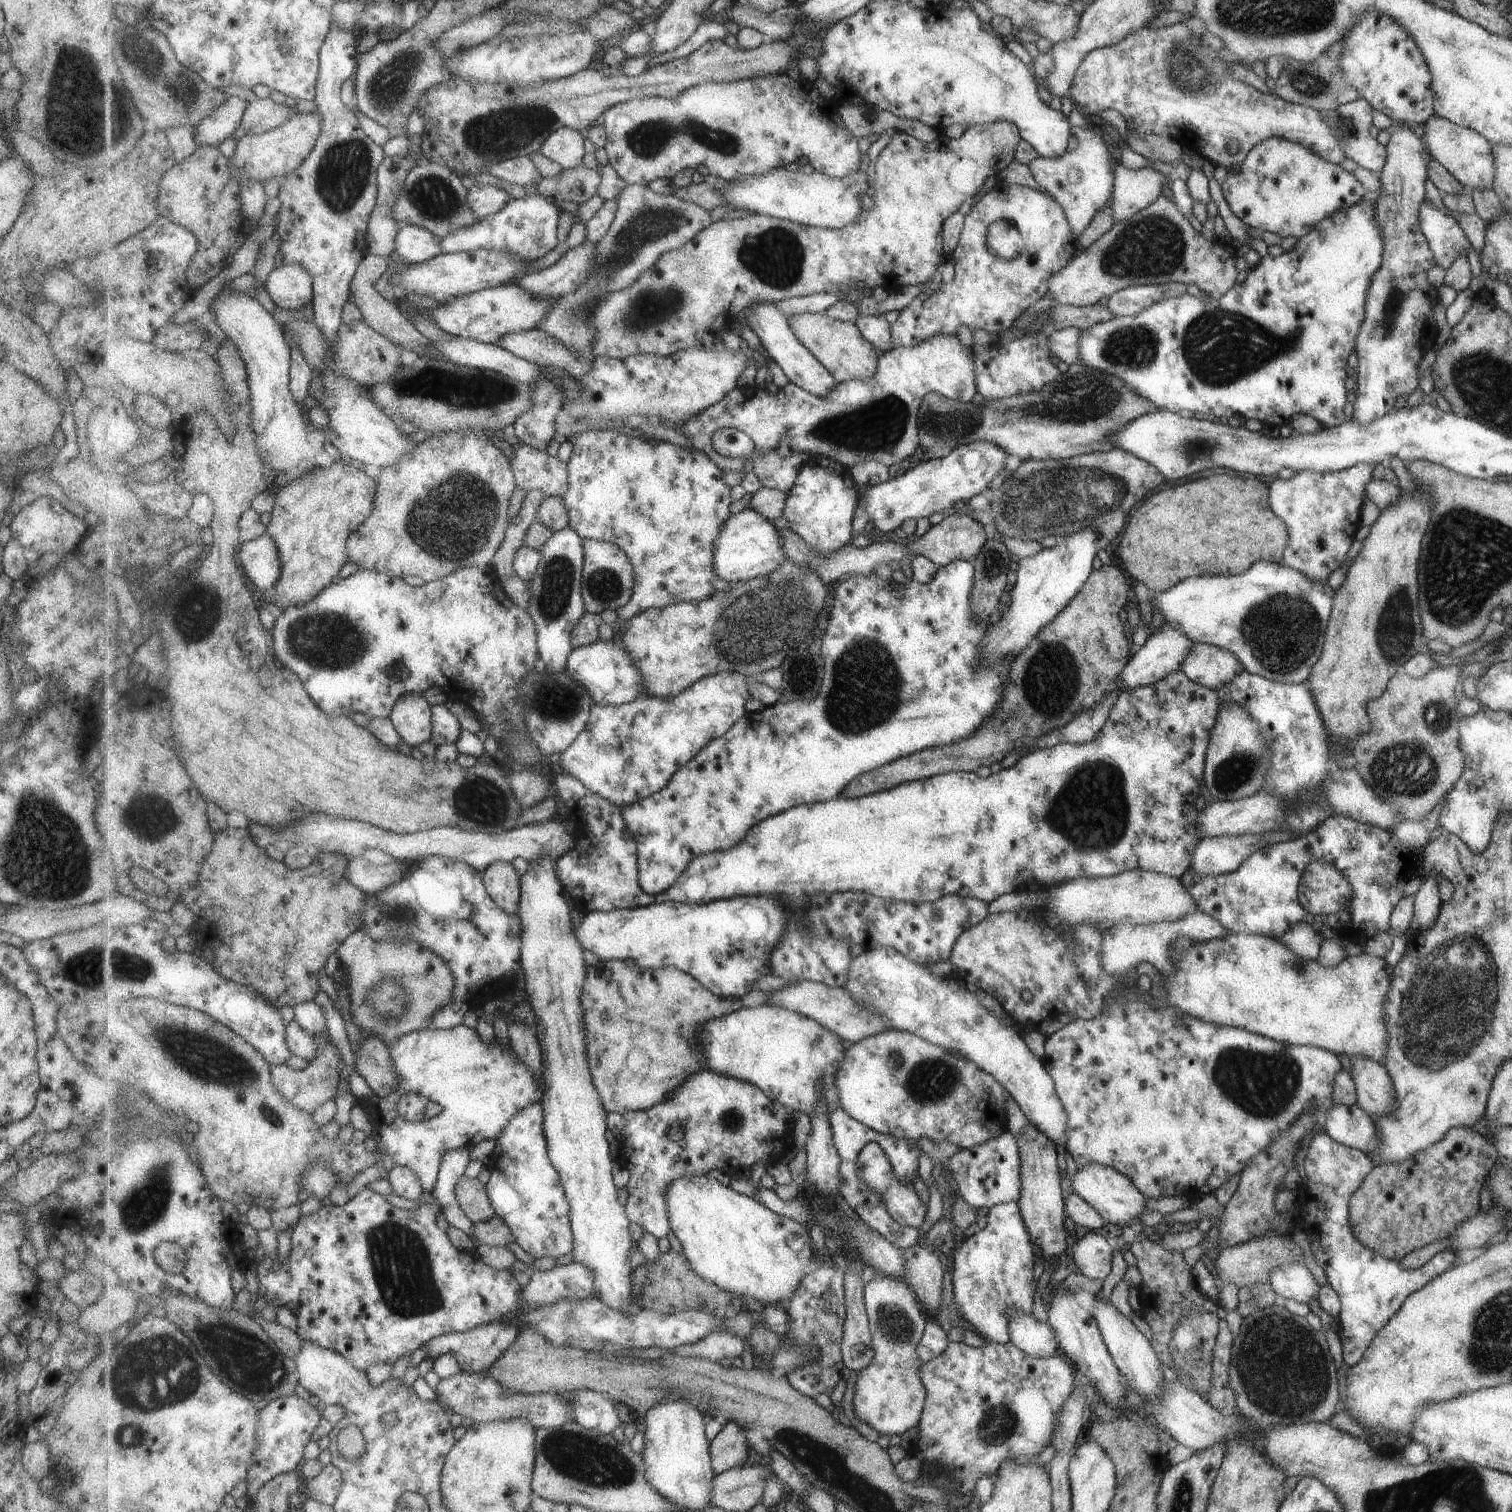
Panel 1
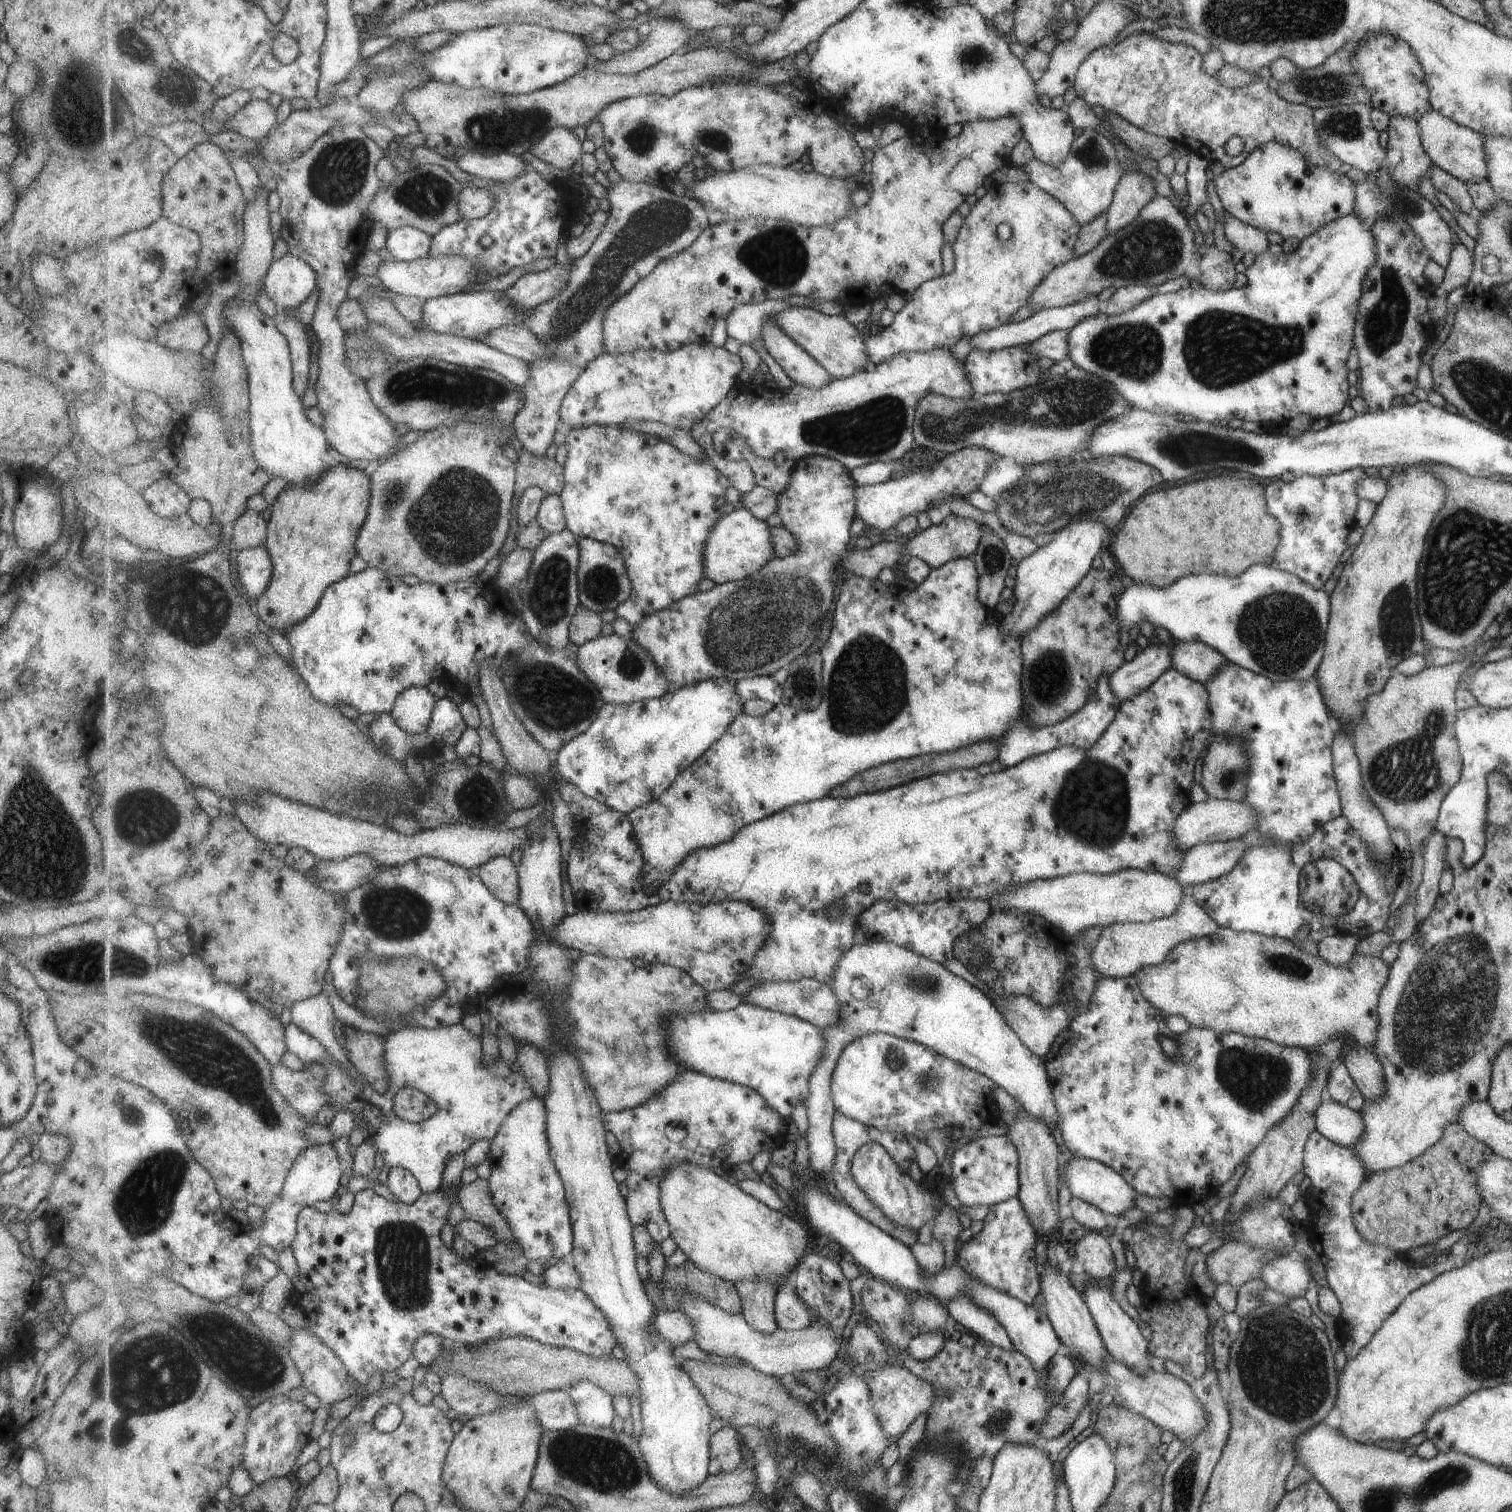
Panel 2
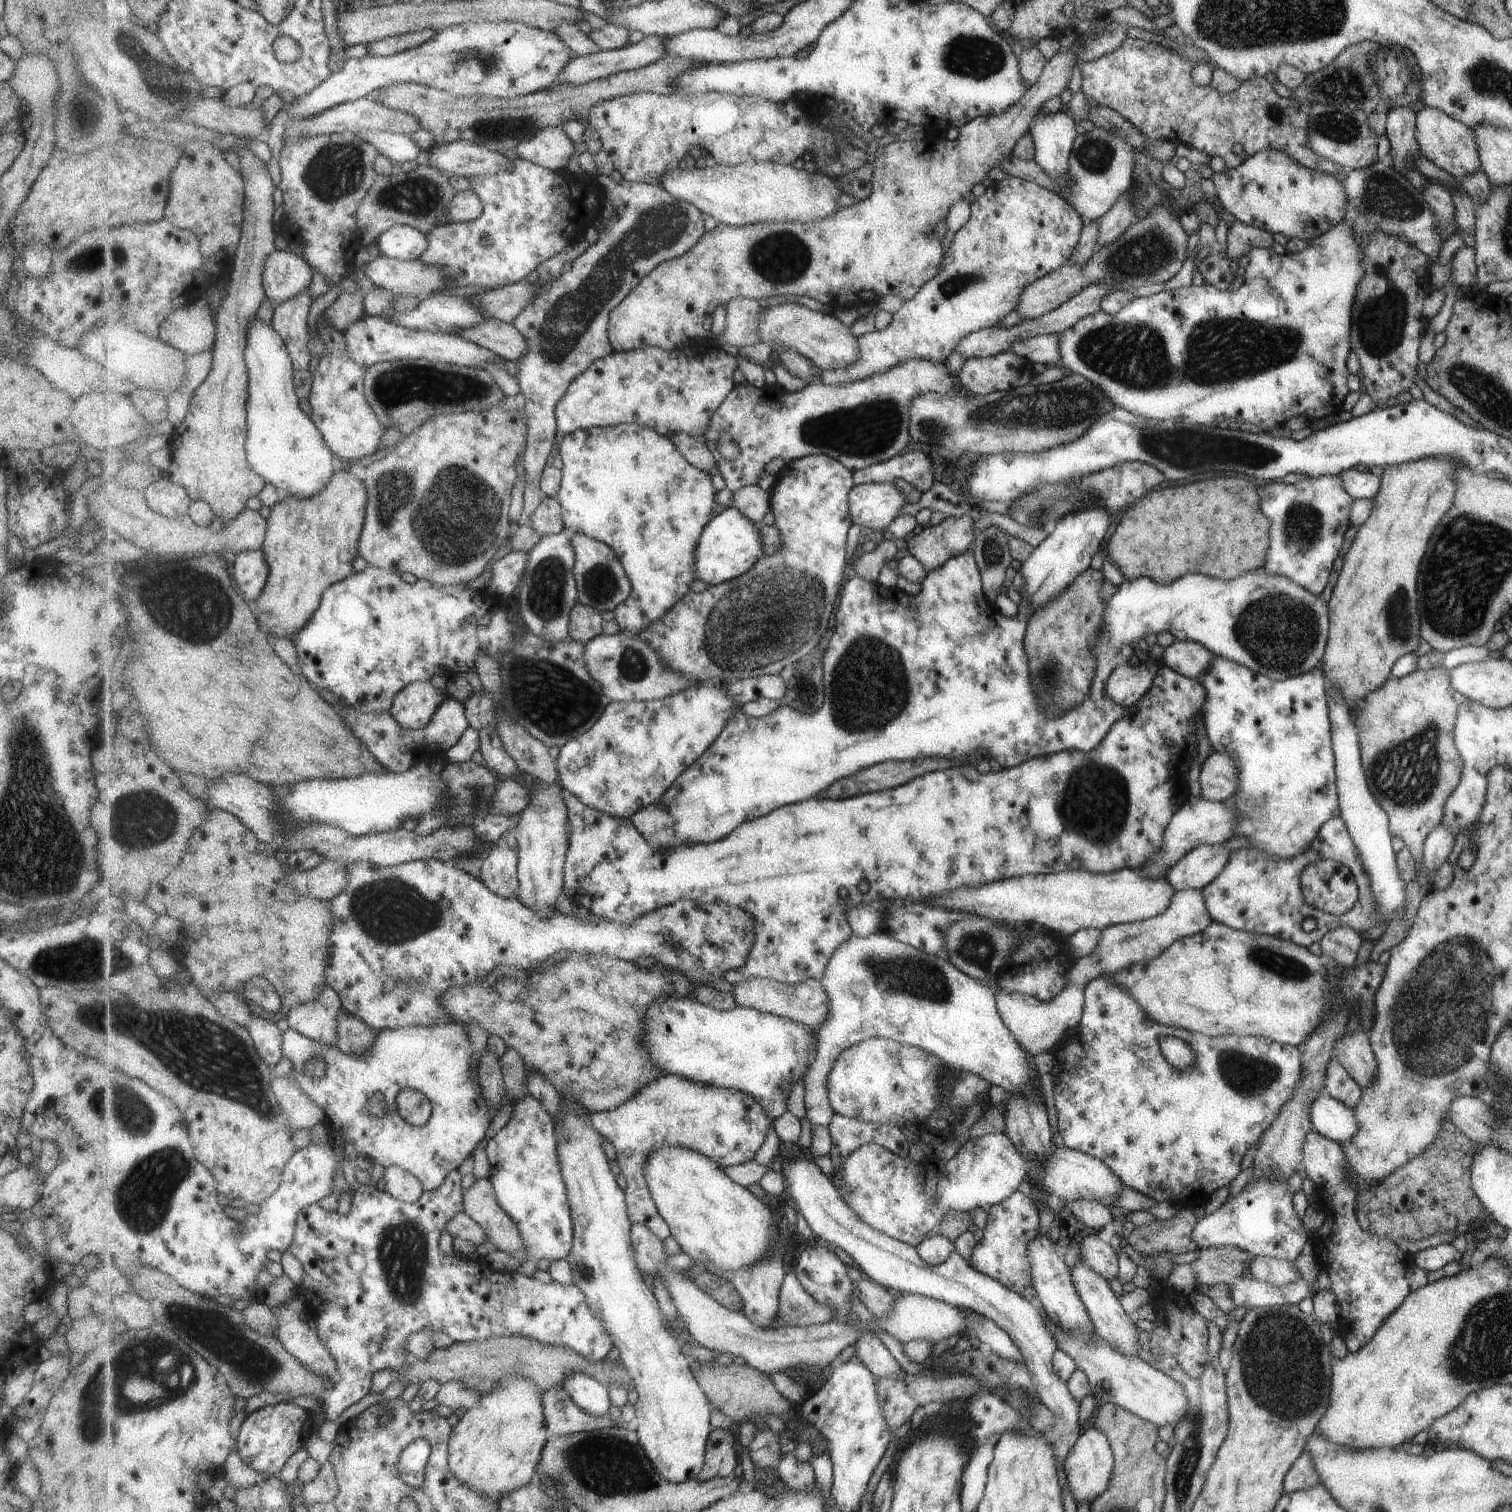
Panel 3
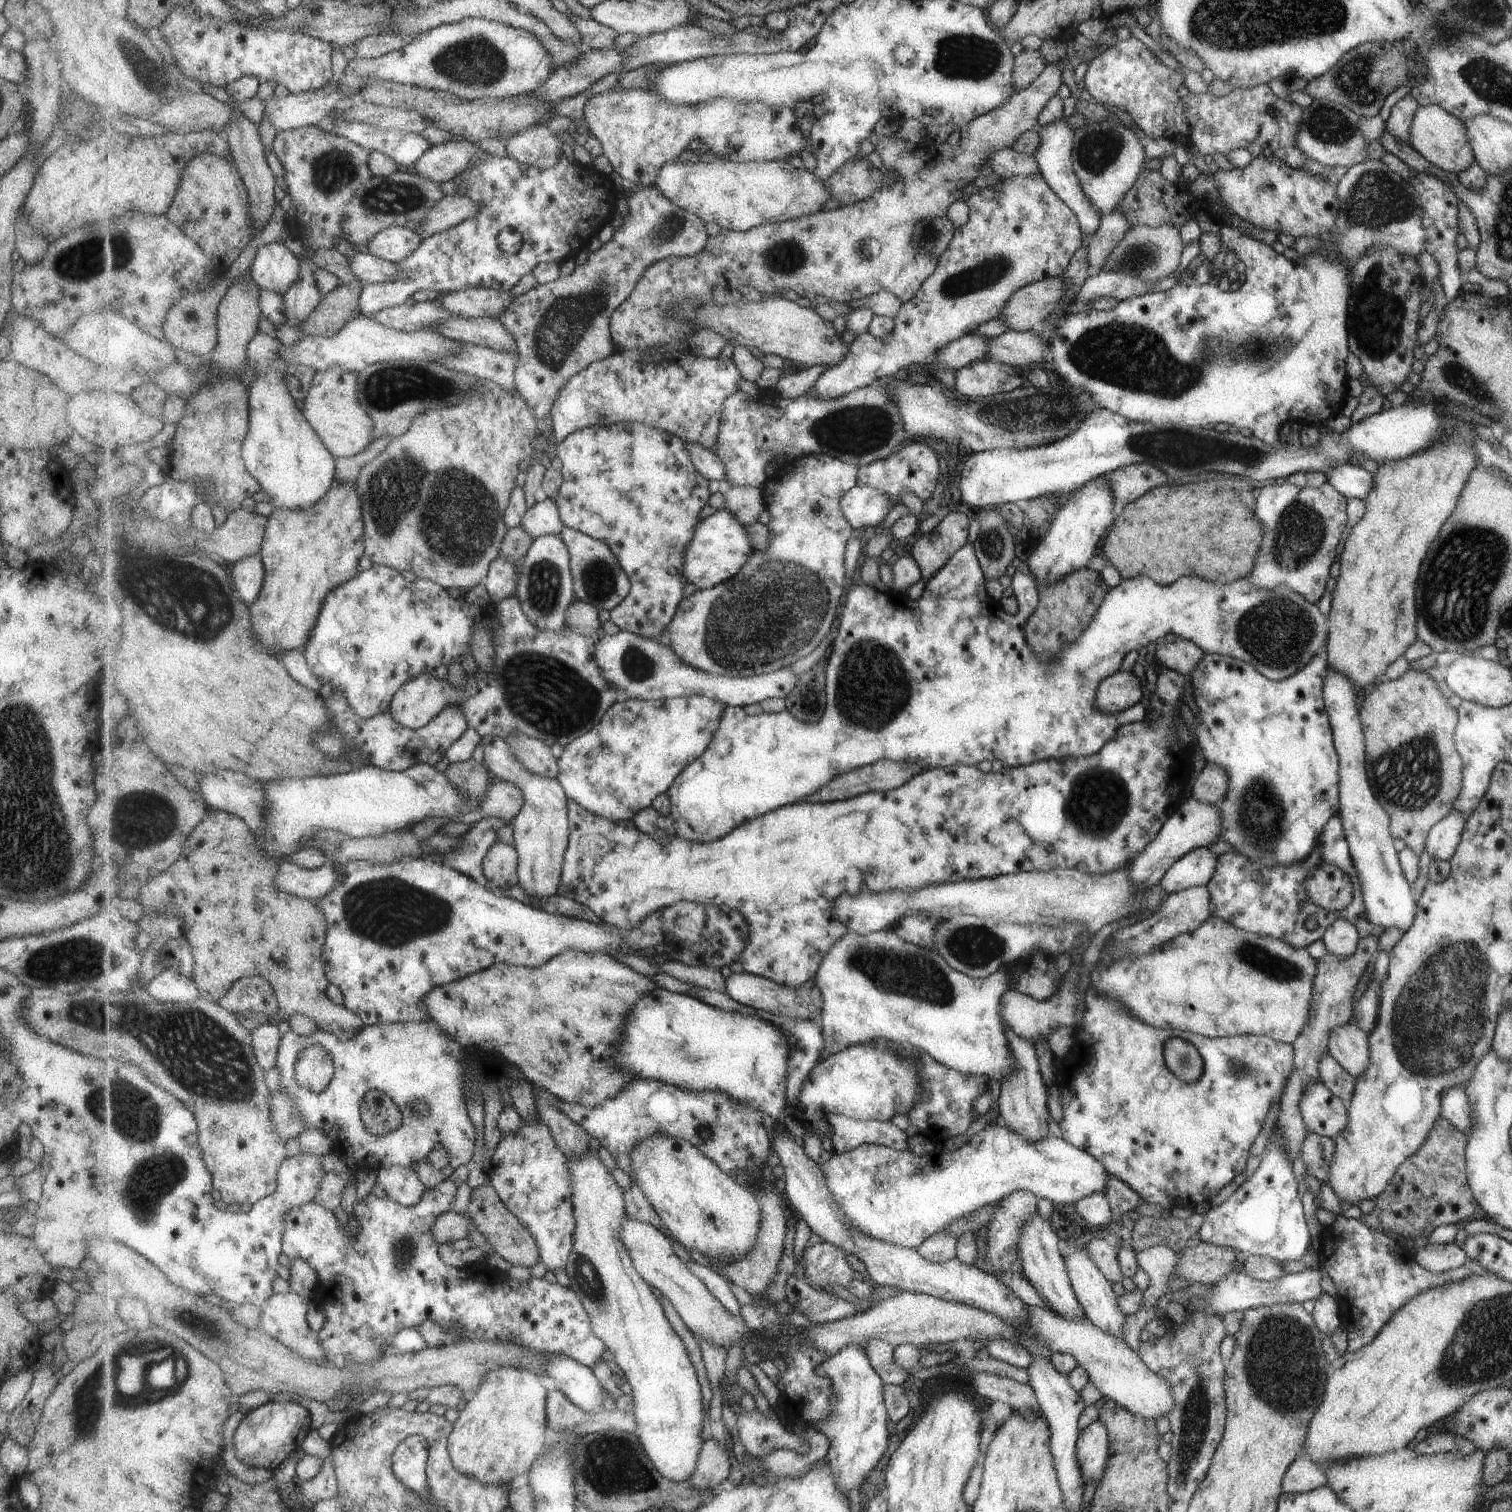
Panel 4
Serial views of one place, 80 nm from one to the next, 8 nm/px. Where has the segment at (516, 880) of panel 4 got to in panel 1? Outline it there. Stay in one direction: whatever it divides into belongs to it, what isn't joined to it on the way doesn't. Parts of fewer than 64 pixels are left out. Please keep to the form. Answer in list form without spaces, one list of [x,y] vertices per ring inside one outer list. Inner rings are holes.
[[[493,863],[482,875],[490,897],[510,915],[517,915],[522,902],[522,878],[512,863]]]

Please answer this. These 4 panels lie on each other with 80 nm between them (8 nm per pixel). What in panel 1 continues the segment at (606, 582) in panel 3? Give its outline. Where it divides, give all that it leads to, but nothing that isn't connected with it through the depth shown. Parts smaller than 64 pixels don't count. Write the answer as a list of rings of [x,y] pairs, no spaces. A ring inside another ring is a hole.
[[[585,539],[586,564],[583,571],[582,593],[589,613],[601,614],[610,609],[625,607],[634,595],[634,564],[630,556],[612,542]]]

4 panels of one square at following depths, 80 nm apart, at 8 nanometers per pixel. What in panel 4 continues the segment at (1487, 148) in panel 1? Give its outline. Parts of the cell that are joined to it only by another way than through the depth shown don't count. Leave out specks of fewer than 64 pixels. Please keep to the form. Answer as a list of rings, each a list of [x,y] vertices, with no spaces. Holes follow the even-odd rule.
[[[1418,105],[1411,121],[1409,146],[1437,168],[1456,175],[1475,162],[1465,124],[1439,105]]]

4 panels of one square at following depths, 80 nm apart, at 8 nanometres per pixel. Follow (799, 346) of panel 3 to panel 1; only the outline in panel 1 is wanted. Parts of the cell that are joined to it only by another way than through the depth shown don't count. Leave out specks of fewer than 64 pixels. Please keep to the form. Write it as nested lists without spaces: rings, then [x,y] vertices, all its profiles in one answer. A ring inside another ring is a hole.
[[[826,312],[796,314],[788,321],[799,340],[838,378],[839,383],[855,379],[867,380],[878,371],[880,352],[863,336],[855,322],[831,318]]]

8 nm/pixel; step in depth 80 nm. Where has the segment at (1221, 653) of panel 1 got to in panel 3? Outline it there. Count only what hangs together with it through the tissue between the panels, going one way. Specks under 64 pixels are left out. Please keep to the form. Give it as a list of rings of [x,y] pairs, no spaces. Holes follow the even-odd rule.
[[[1177,641],[1163,649],[1157,649],[1161,664],[1176,673],[1197,679],[1210,666],[1214,655],[1202,644],[1193,641]]]

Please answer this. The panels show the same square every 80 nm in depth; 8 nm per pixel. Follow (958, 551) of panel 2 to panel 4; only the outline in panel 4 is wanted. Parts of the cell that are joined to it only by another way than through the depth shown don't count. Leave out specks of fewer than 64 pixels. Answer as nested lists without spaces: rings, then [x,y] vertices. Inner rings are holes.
[[[959,511],[948,512],[927,534],[913,542],[911,557],[926,581],[945,566],[950,556],[967,542],[967,516]]]

